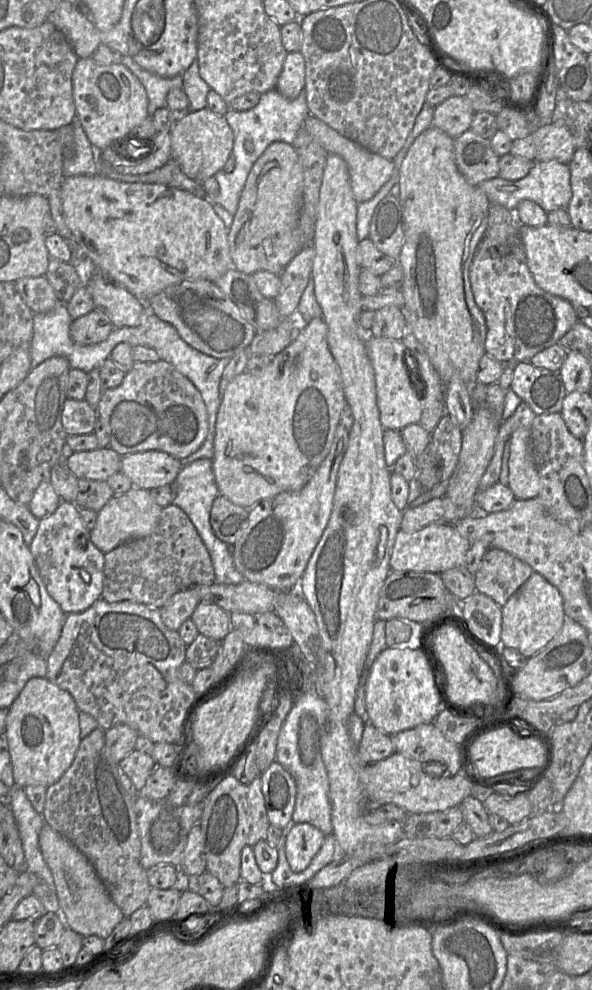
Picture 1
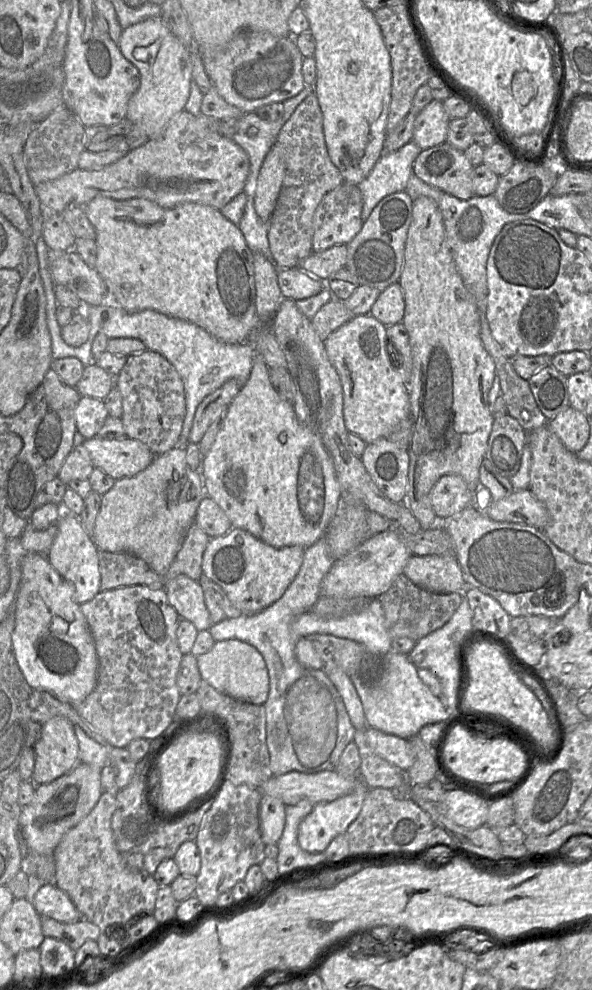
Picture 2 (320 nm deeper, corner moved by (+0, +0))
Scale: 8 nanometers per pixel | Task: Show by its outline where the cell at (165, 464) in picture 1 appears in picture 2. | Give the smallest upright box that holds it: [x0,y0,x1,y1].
[81,436,155,480]

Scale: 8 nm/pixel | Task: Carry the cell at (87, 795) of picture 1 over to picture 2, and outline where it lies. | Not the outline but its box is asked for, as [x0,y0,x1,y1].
[53,791,159,932]

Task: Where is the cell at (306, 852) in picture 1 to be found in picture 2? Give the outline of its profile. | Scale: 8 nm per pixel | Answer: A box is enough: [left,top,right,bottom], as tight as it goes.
[298,780,368,853]

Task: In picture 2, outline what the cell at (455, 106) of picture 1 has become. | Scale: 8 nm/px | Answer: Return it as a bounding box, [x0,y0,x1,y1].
[412,99,449,150]

